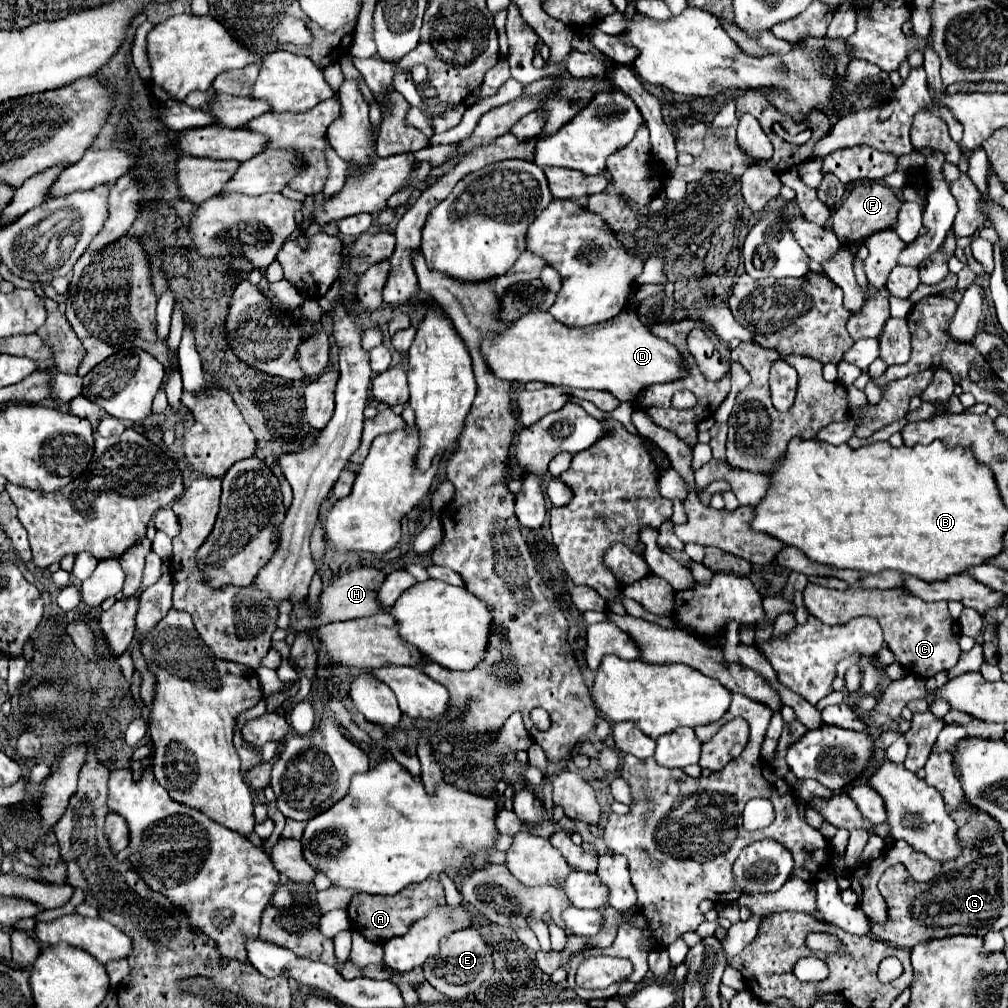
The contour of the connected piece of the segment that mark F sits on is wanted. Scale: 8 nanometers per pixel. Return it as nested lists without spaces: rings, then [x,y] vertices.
[[[878,182],[858,184],[858,186],[852,188],[850,196],[840,206],[840,210],[836,210],[832,214],[832,226],[834,226],[834,232],[836,232],[838,240],[842,242],[842,246],[862,244],[872,234],[876,234],[880,230],[886,230],[886,228],[894,228],[898,208],[900,208],[900,200],[896,198],[896,194],[888,186],[878,184]]]

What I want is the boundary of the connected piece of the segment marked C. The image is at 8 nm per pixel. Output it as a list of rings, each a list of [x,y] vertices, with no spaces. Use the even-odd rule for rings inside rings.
[[[808,584],[804,590],[804,606],[812,616],[816,616],[828,626],[842,626],[858,616],[876,618],[884,632],[888,648],[894,652],[894,660],[918,678],[930,678],[942,670],[948,672],[958,662],[960,626],[950,616],[946,602],[928,604],[912,596],[908,590],[900,588],[868,590],[860,586],[850,586],[846,590],[830,590],[816,584]]]

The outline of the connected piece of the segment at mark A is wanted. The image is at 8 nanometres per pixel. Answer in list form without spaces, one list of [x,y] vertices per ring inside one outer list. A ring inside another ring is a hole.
[[[430,876],[424,884],[414,884],[412,888],[406,888],[404,892],[398,892],[394,896],[374,896],[374,894],[360,892],[352,898],[352,902],[348,906],[350,926],[354,930],[362,932],[370,942],[384,944],[396,936],[404,936],[416,920],[424,918],[432,908],[442,906],[444,902],[446,902],[444,888],[442,888],[438,876]]]

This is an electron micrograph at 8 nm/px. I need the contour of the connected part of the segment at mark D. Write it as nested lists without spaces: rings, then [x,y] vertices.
[[[634,308],[622,310],[612,320],[588,328],[564,328],[548,312],[528,312],[516,322],[512,322],[506,332],[496,336],[496,340],[484,340],[482,352],[490,370],[502,380],[510,380],[510,382],[538,380],[554,386],[606,390],[614,394],[620,402],[630,402],[640,390],[648,388],[650,384],[674,382],[686,376],[686,360],[682,352],[674,344],[668,344],[668,340],[654,336],[650,332],[650,324],[644,322]]]

